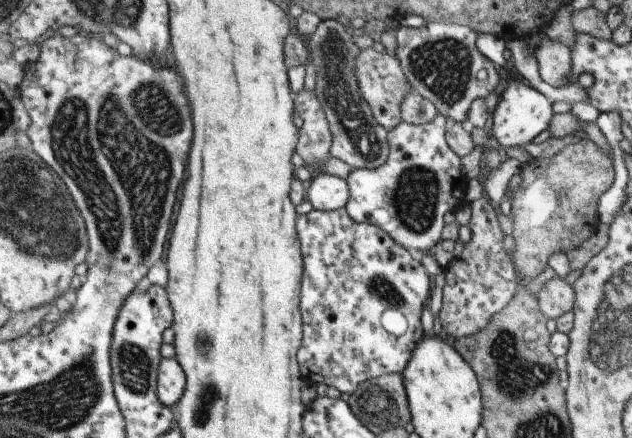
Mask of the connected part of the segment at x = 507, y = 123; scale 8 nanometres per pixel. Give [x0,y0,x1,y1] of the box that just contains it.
[492,76,553,148]

